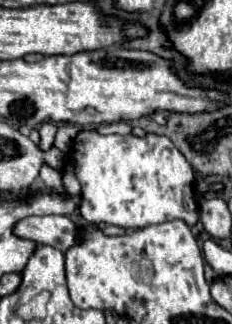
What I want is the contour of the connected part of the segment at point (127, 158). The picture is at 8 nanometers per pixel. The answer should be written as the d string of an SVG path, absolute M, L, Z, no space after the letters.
M83 129L77 133L71 145L71 155L75 163L75 175L81 183L81 215L87 223L109 223L125 229L141 229L147 225L157 225L173 219L183 219L187 225L199 221L199 205L193 193L195 173L187 159L175 149L175 145L161 135L99 135L95 129Z

